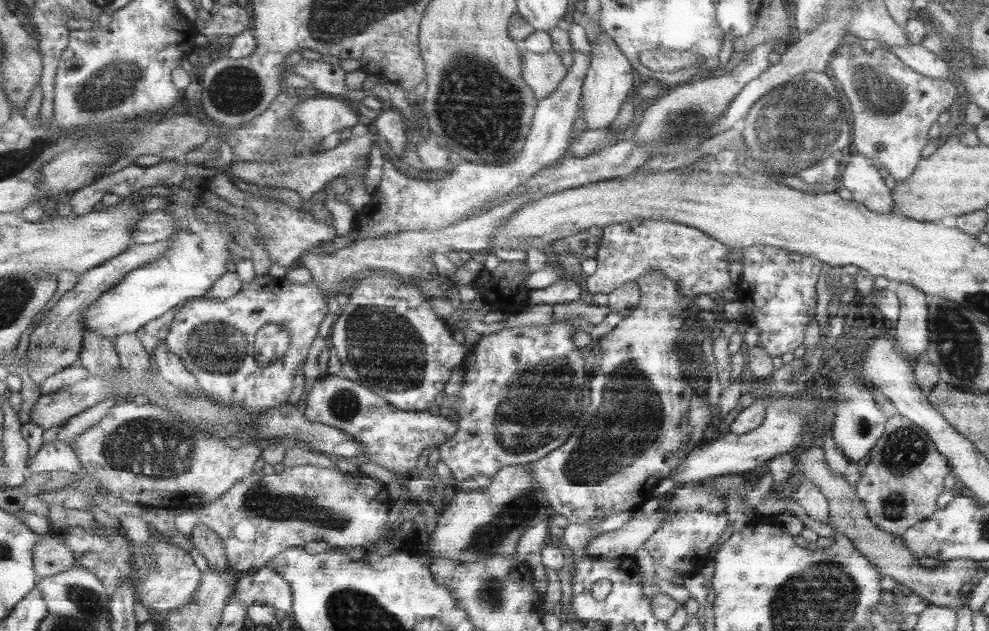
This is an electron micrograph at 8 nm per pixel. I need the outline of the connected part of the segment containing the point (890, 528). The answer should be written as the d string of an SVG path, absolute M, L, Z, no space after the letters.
M892 416L885 422L885 431L869 454L872 456L855 493L864 503L868 518L880 530L898 536L937 511L937 498L945 489L944 478L951 468L924 429L902 416Z

